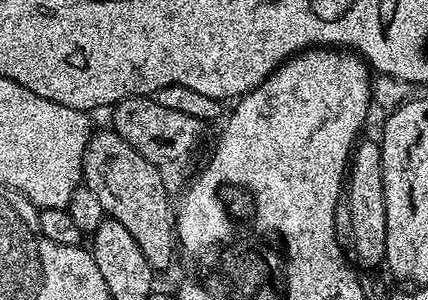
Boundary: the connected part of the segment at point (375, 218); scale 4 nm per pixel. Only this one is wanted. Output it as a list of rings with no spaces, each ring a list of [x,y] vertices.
[[[361,138],[355,144],[346,172],[346,203],[348,199],[348,227],[352,230],[352,251],[361,268],[381,266],[386,253],[386,197],[382,181],[382,153],[375,138]]]

